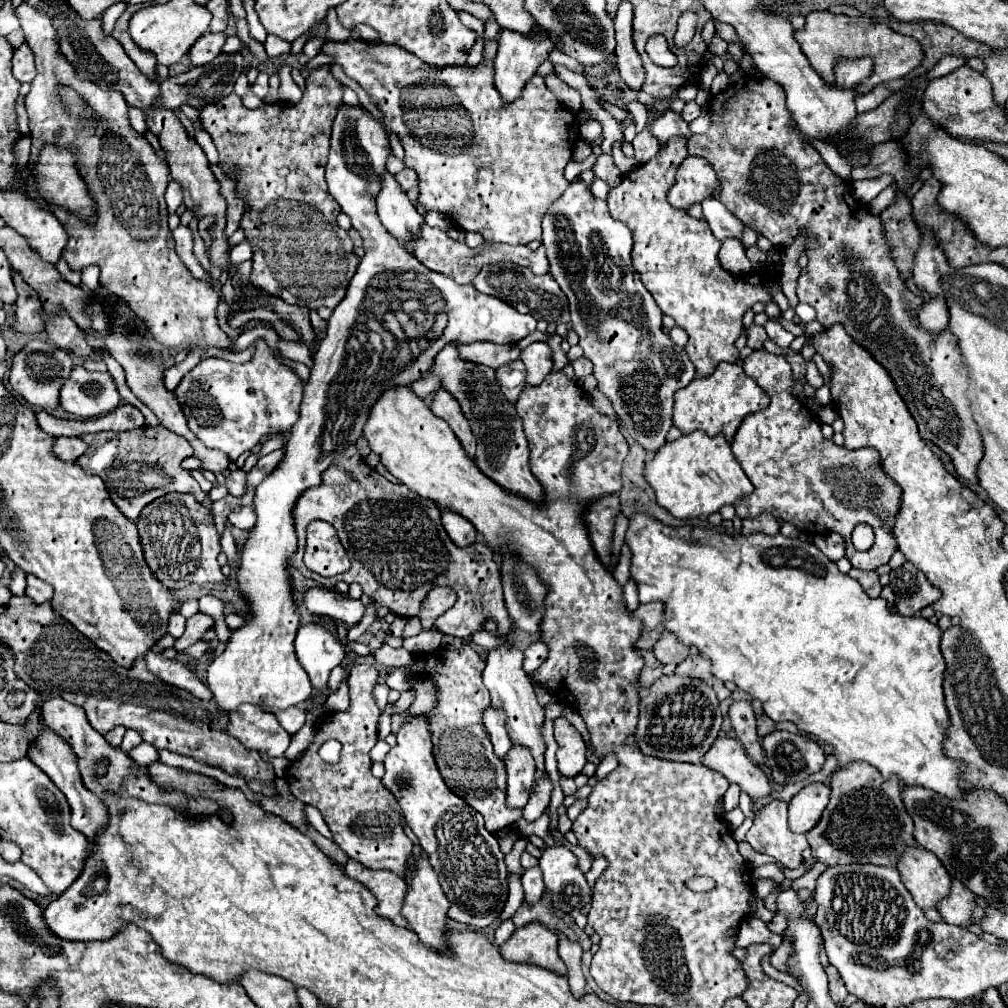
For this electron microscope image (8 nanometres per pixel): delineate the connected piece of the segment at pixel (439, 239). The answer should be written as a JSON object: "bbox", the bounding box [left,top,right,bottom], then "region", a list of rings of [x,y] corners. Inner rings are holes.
{"bbox":[413,224,549,284],"region":[[[421,224],[421,240],[417,240],[417,248],[413,248],[413,256],[431,272],[453,276],[457,284],[471,284],[485,264],[499,264],[499,262],[513,262],[519,266],[527,266],[535,274],[549,272],[549,262],[545,258],[543,246],[535,252],[531,252],[527,246],[509,246],[509,244],[483,244],[479,248],[467,248],[465,244],[453,242],[443,230],[431,228],[427,224]]]}

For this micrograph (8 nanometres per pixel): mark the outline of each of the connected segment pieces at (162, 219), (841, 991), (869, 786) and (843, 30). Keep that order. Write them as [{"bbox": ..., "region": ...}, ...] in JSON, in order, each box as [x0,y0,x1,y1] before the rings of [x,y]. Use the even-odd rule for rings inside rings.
[{"bbox":[15,2,233,354],"region":[[[27,2],[17,6],[15,12],[37,64],[37,76],[25,96],[33,138],[31,154],[37,154],[43,148],[41,144],[69,148],[77,156],[79,172],[97,202],[97,214],[91,224],[53,206],[55,216],[69,232],[69,242],[63,250],[65,262],[73,270],[83,270],[89,264],[99,266],[101,284],[119,294],[145,320],[153,338],[173,354],[195,348],[231,350],[233,342],[217,322],[219,294],[207,282],[193,278],[175,252],[175,240],[167,226],[165,190],[169,184],[169,166],[165,158],[157,156],[147,138],[131,128],[127,102],[121,92],[101,90],[93,82],[77,78],[75,68],[59,50],[57,32],[49,16]],[[59,86],[73,88],[85,102],[87,112],[81,116],[69,114]]]},{"bbox":[825,964,849,1004],"region":[[[831,964],[825,968],[825,972],[827,972],[827,978],[829,978],[829,994],[831,994],[831,998],[839,1004],[841,1000],[845,1000],[845,996],[847,996],[849,992],[847,992],[847,988],[845,988],[839,972],[837,972]]]},{"bbox":[807,764,915,866],"region":[[[847,764],[831,776],[831,802],[819,824],[807,834],[811,854],[825,866],[835,864],[897,864],[907,846],[915,846],[913,822],[901,802],[899,780],[883,780],[871,764]]]},{"bbox":[793,10,923,94],"region":[[[829,10],[809,12],[805,16],[805,26],[801,30],[795,30],[793,36],[801,44],[801,52],[807,56],[809,64],[815,68],[819,76],[823,76],[827,84],[835,80],[835,66],[839,60],[857,60],[869,56],[873,60],[873,72],[869,78],[863,80],[863,84],[857,84],[857,94],[867,94],[881,82],[903,78],[923,60],[923,48],[917,40],[901,36],[887,28],[885,24],[875,24],[871,18],[865,16],[861,18],[835,16]]]}]

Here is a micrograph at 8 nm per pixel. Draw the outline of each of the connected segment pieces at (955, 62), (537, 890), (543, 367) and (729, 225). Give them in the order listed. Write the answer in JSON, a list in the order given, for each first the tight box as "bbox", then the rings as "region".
[{"bbox":[923,56,965,80],"region":[[[943,56],[923,78],[925,80],[933,80],[933,78],[941,78],[941,76],[945,76],[945,74],[949,74],[949,72],[953,72],[953,70],[957,70],[959,66],[963,66],[965,64],[965,60],[961,58],[961,56]]]},{"bbox":[523,866,545,904],"region":[[[535,866],[535,868],[529,868],[525,870],[523,874],[523,888],[525,888],[525,900],[529,904],[537,902],[545,890],[545,884],[543,884],[543,876],[541,876],[541,868]]]},{"bbox":[521,342,553,386],"region":[[[533,342],[521,352],[521,360],[527,368],[527,384],[539,386],[543,378],[551,372],[553,368],[553,358],[551,358],[551,348],[547,342]]]},{"bbox":[703,200,743,242],"region":[[[703,200],[703,214],[705,220],[711,226],[713,236],[723,242],[729,236],[737,236],[737,240],[741,240],[741,232],[743,232],[743,224],[741,220],[737,220],[719,200]]]}]

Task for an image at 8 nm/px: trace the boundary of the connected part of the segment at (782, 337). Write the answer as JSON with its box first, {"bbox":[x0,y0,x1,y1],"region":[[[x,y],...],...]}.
{"bbox":[765,320,795,348],"region":[[[769,320],[765,325],[767,335],[771,340],[775,340],[777,346],[781,348],[789,348],[789,344],[793,342],[795,336],[786,330],[779,322]]]}

